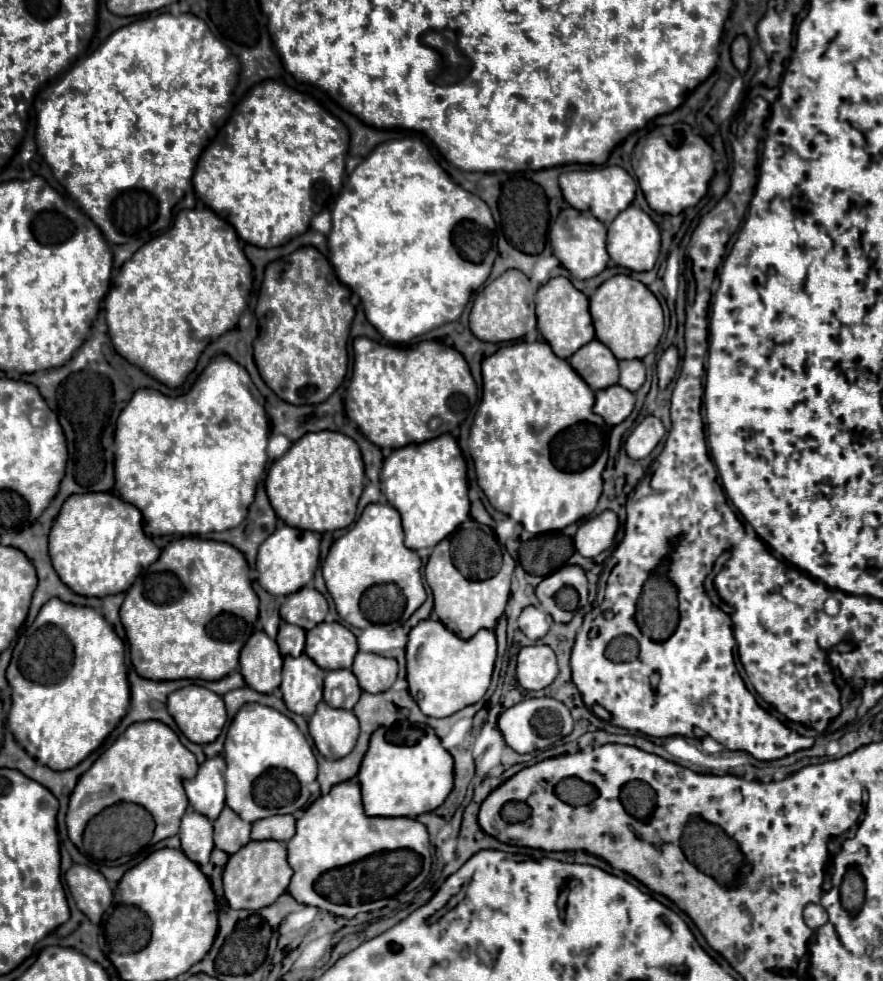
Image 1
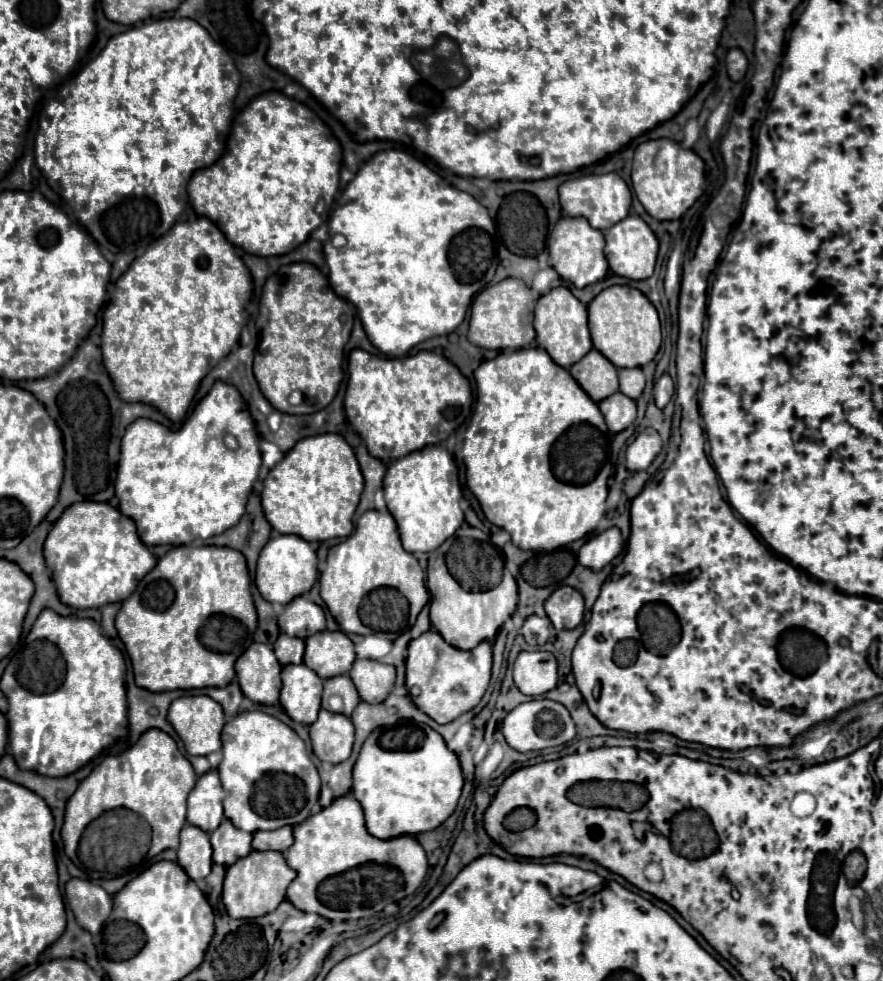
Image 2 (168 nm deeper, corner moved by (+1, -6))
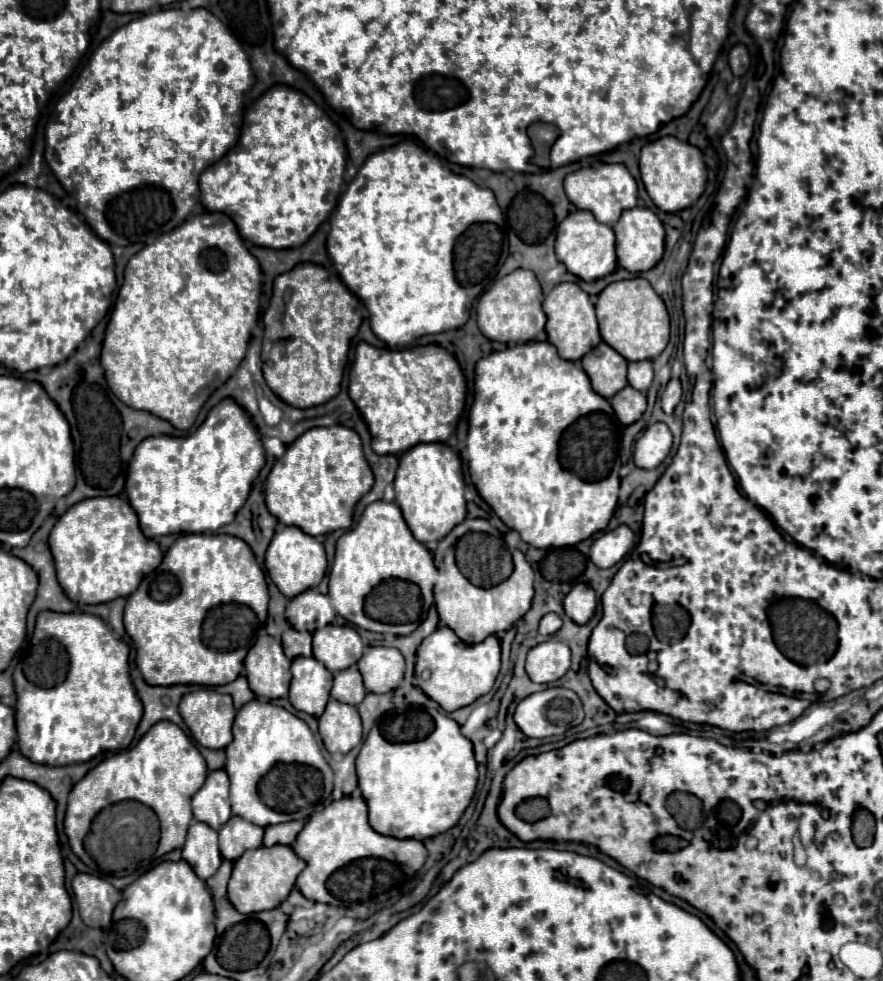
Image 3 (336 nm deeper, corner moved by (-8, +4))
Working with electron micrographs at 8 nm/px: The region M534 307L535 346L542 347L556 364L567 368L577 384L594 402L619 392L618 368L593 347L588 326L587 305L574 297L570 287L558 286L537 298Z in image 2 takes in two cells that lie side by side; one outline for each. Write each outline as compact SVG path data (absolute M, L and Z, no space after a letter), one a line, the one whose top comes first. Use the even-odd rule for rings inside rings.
M558 286L537 298L534 307L535 346L542 347L556 364L570 368L580 361L593 348L588 326L587 305L574 297L570 287Z
M594 347L568 372L596 403L619 392L618 368Z

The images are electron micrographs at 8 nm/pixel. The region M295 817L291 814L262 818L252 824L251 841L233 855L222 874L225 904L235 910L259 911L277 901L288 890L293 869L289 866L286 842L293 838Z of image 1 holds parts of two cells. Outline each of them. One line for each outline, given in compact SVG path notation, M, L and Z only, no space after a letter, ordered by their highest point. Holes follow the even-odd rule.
M291 814L262 818L252 824L251 841L278 840L286 843L293 838L295 817Z
M278 840L249 841L229 855L222 874L225 904L235 910L259 911L277 901L288 890L293 869L289 866L286 843Z

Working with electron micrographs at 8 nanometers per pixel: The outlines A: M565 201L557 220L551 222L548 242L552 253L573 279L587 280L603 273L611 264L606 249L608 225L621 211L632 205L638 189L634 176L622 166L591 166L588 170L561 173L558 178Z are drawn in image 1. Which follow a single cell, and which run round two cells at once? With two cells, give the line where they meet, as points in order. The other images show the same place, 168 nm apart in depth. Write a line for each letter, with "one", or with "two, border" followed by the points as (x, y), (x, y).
A: two, border (565, 206), (587, 210), (606, 226)

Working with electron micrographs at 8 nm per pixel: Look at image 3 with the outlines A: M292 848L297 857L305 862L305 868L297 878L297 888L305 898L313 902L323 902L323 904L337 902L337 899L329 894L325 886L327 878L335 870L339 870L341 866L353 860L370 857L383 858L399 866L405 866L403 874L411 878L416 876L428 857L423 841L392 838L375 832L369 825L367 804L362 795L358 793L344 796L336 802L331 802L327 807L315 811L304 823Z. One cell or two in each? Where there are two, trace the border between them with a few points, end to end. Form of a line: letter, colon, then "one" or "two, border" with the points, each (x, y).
A: one

